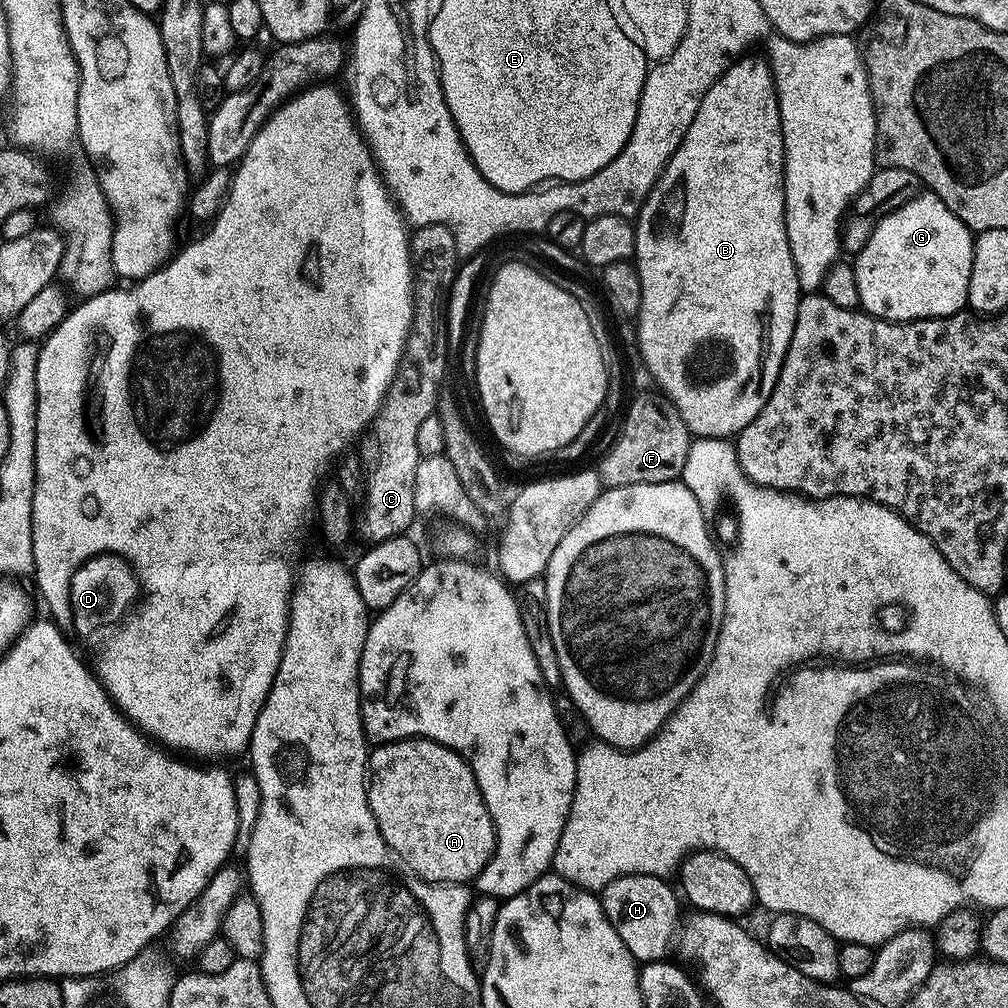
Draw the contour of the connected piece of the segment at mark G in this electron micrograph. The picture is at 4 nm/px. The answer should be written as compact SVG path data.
M921 190L904 204L888 212L876 223L866 246L855 253L854 267L858 278L860 308L880 320L907 322L909 320L932 320L935 316L952 316L967 305L972 269L973 233L932 192Z

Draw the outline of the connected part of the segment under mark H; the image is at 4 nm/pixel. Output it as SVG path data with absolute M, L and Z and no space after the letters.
M619 876L614 878L599 893L598 899L610 926L618 930L618 938L626 942L630 954L637 962L651 962L653 960L663 960L669 954L668 943L673 943L674 931L678 926L678 916L676 920L676 896L672 893L672 888L668 885L667 879L658 876Z

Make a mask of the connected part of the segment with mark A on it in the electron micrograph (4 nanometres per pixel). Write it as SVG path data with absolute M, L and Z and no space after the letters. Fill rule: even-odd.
M409 738L377 743L371 749L368 766L368 805L380 837L401 865L429 884L475 881L496 849L496 827L467 759L436 740Z

